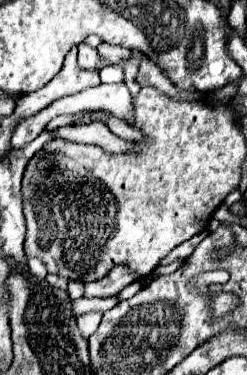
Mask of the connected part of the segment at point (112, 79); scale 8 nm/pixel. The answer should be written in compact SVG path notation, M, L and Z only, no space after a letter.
M110 65L99 72L103 84L124 82L124 73L120 65Z

